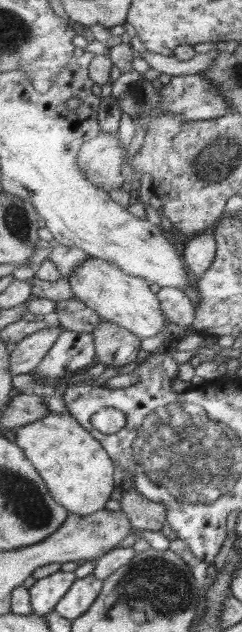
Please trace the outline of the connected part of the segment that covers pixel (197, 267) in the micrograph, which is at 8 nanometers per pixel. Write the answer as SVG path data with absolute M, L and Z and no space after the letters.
M210 232L193 235L186 239L183 262L189 277L196 282L199 277L212 265L216 255L216 240Z

